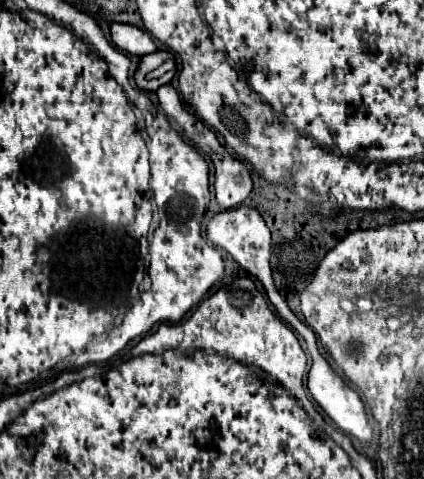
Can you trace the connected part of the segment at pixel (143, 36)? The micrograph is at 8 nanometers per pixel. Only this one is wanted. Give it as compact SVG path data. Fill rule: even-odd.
M112 24L112 42L118 50L134 56L146 56L158 50L148 32L130 24Z

